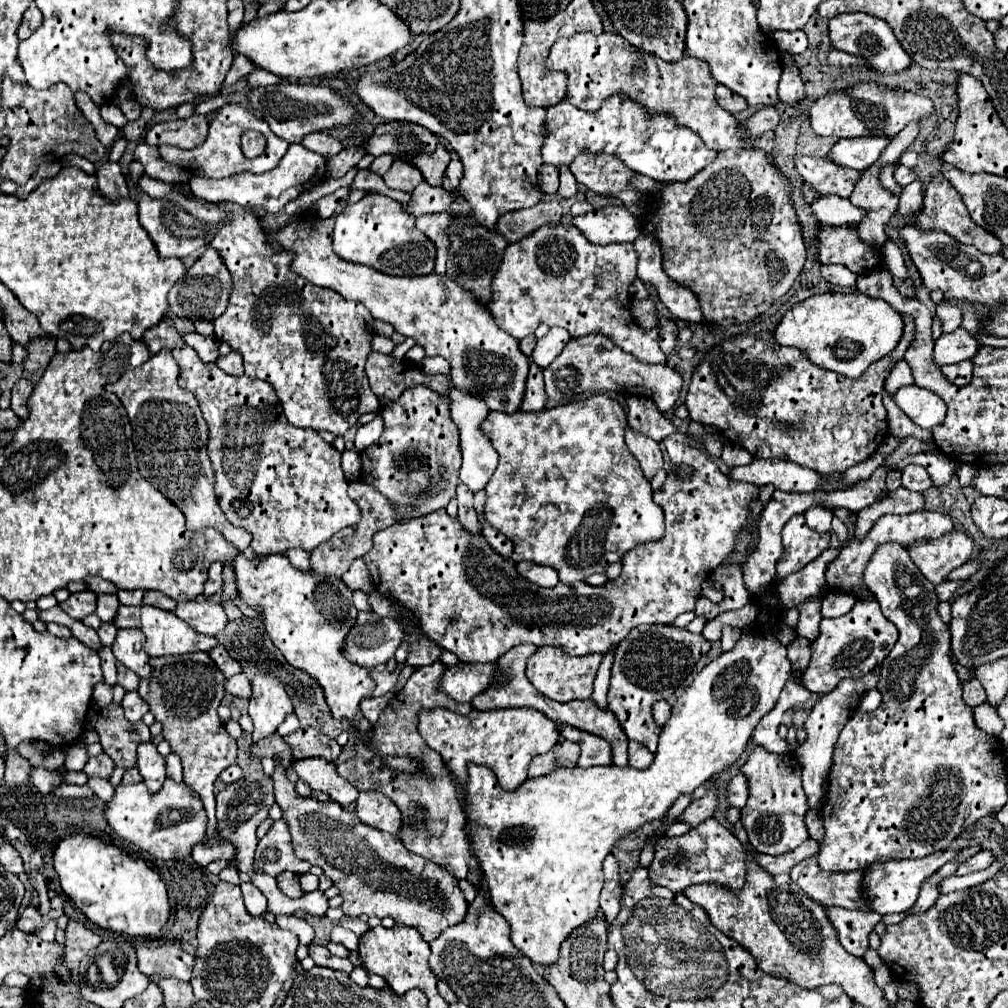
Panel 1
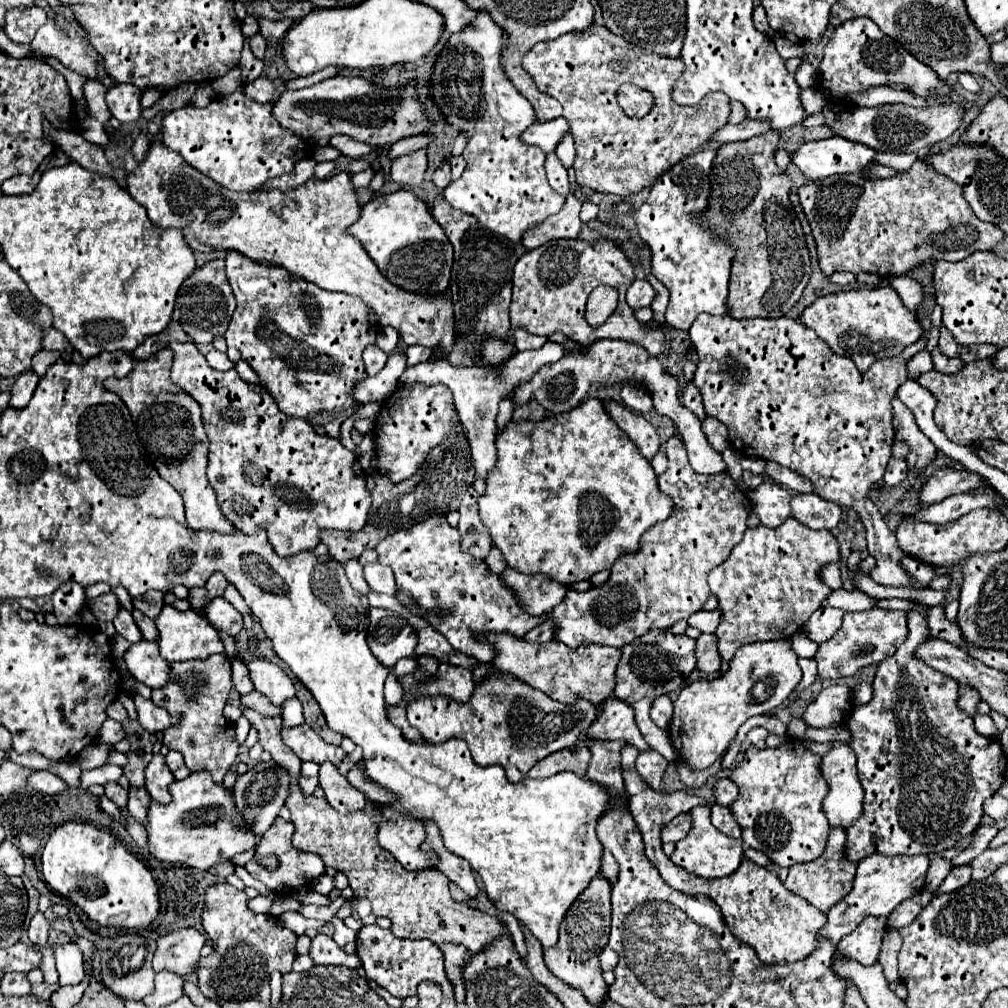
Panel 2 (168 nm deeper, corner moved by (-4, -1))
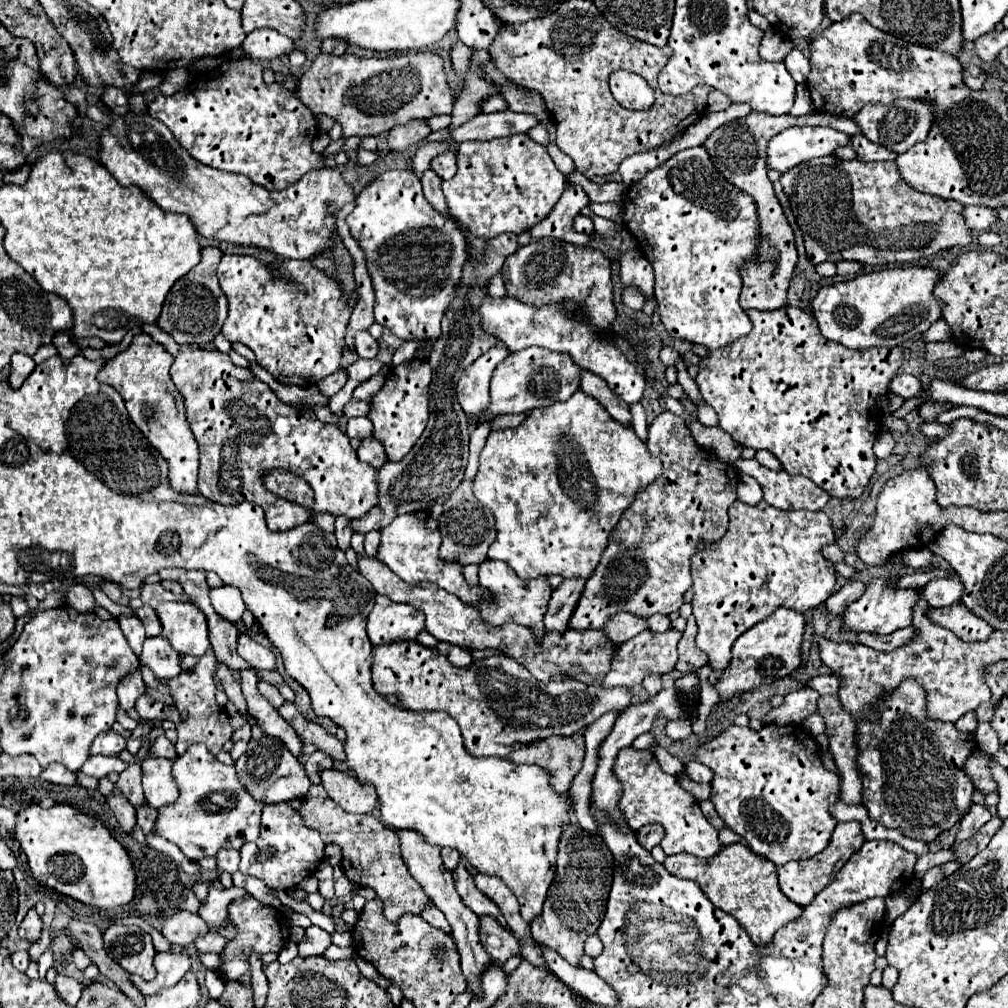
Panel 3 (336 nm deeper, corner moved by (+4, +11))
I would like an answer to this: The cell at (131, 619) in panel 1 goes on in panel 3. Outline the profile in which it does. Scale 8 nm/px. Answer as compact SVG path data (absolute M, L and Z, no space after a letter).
M143 605L143 607L141 607L141 609L137 609L135 613L137 613L137 617L141 619L141 623L145 625L145 629L147 629L147 637L155 637L155 635L159 635L159 633L161 633L159 617L157 617L157 613L155 613L151 607Z

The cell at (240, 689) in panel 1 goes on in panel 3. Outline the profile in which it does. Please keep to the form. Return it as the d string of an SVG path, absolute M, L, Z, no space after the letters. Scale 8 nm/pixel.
M261 679L261 681L257 683L257 689L259 689L259 693L261 693L261 695L263 695L263 697L265 697L265 699L275 707L275 709L279 709L279 707L283 705L285 699L281 697L281 693L279 693L273 685L269 685L269 683L265 683L265 681Z

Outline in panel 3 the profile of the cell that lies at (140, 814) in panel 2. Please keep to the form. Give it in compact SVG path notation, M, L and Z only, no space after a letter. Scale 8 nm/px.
M143 803L139 805L137 811L137 825L143 829L143 833L155 833L155 817L157 817L157 811L151 809L151 805Z

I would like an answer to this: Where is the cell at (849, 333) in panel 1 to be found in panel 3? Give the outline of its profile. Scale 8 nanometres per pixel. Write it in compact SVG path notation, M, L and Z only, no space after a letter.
M923 267L863 273L855 279L821 287L811 299L811 311L821 335L847 349L897 347L925 333L941 317L941 303L933 297L933 287L939 279L939 271Z

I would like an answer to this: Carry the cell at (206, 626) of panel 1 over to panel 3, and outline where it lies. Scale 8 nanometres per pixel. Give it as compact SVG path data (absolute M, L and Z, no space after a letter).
M223 585L223 587L217 587L217 589L211 589L211 603L215 607L215 611L231 621L231 623L237 623L245 611L245 603L241 599L241 593L239 589L235 587L229 587L229 585Z

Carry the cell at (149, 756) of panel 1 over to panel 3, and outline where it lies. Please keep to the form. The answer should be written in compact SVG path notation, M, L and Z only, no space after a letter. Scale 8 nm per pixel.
M147 755L141 763L145 799L155 809L175 803L175 799L179 795L177 785L173 783L173 777L171 777L171 765L173 765L173 761L157 759L151 755Z

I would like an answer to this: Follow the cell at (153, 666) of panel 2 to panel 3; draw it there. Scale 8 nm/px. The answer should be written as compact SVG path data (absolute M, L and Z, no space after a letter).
M161 635L147 637L143 643L143 651L139 655L139 663L147 665L159 679L169 679L169 677L179 675L181 671L179 659L181 659L179 653L175 653L169 641L163 639Z

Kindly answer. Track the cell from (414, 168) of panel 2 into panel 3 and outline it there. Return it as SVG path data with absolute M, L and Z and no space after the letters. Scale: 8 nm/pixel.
M411 121L407 125L391 129L387 143L389 143L391 151L399 153L399 151L407 151L407 149L419 145L429 133L431 133L431 129L427 127L425 121Z

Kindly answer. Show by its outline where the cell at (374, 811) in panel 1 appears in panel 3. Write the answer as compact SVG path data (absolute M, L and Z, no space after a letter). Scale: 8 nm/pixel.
M405 829L405 831L395 831L399 841L401 841L401 857L407 865L407 869L411 871L411 875L415 877L415 881L425 889L425 893L433 899L433 903L445 913L449 925L453 927L453 939L457 943L459 955L461 955L461 969L463 975L467 977L469 989L473 993L481 993L479 989L479 977L483 973L483 969L489 965L491 957L485 953L481 941L479 941L479 919L475 917L475 913L471 913L471 909L467 909L461 901L461 897L455 891L453 885L453 877L451 873L445 869L443 861L441 861L441 849L437 845L429 845L427 841L423 841L421 833L415 833L413 829Z

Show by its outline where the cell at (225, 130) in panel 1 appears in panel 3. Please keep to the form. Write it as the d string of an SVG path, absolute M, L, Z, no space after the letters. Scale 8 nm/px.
M247 57L227 59L217 69L191 81L185 89L173 95L159 95L149 105L149 115L163 121L177 137L179 145L191 153L203 165L223 169L229 173L247 175L253 183L267 189L285 189L299 181L303 173L323 167L323 157L311 149L311 141L317 137L317 123L313 113L283 85L263 83L263 67Z

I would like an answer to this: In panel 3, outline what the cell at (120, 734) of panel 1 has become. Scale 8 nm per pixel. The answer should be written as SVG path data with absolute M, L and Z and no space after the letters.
M129 763L127 769L119 775L119 781L115 785L129 799L129 803L133 807L137 807L145 801L143 789L141 789L141 765L139 763Z

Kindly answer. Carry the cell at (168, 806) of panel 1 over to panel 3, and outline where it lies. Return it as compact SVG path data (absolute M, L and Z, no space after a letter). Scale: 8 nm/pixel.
M191 745L183 755L173 763L173 779L179 787L179 799L171 805L159 809L159 817L155 821L155 833L175 843L183 855L191 861L199 861L209 855L217 855L219 849L241 849L247 841L255 841L261 827L261 811L263 803L257 803L239 783L233 765L223 765L215 755L207 751L205 745Z

